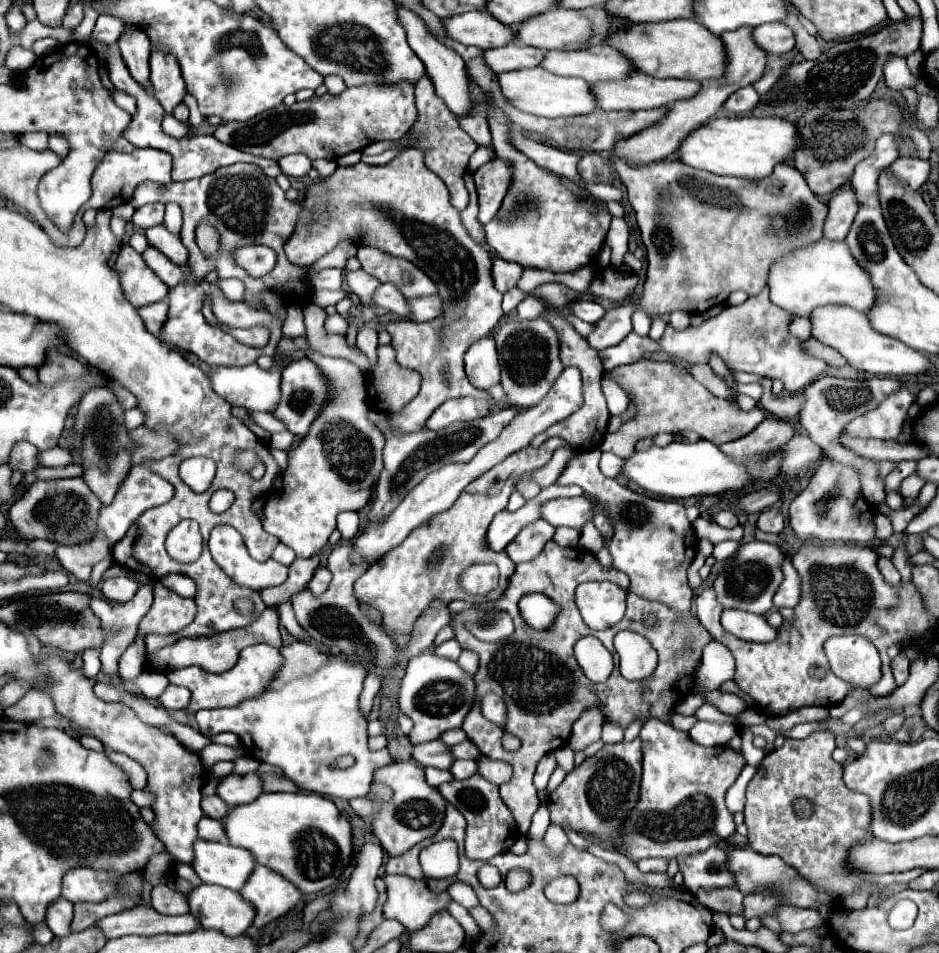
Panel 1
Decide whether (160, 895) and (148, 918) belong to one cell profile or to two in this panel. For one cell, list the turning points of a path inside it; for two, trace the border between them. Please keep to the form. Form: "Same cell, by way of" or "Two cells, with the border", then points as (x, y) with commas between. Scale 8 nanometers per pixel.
Two cells, with the border (150, 906), (153, 907), (158, 913), (164, 915), (178, 916), (189, 913)

